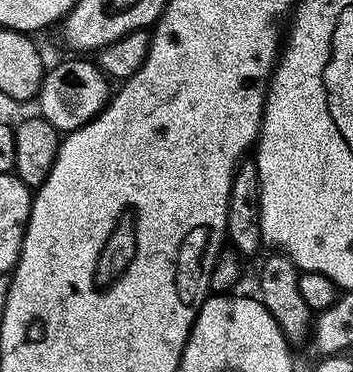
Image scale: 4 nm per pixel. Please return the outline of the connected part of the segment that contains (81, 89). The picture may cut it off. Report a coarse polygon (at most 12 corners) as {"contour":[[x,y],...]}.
{"contour":[[87,58],[43,73],[41,117],[60,134],[106,108],[109,80]]}

